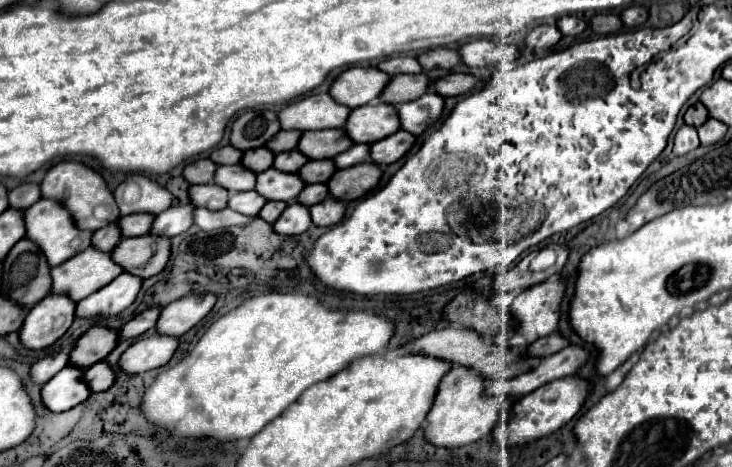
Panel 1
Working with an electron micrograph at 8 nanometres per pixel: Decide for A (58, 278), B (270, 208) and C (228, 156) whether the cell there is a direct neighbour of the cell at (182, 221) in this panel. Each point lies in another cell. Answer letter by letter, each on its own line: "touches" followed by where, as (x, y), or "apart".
A: apart
B: apart
C: apart

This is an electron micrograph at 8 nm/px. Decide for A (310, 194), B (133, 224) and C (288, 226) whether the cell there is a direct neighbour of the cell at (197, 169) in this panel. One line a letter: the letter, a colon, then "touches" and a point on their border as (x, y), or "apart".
A: apart
B: apart
C: apart

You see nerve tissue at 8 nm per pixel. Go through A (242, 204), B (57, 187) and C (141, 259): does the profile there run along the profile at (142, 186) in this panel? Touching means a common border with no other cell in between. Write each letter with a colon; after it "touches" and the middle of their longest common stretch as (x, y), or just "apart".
A: apart
B: touches (116, 203)
C: apart

